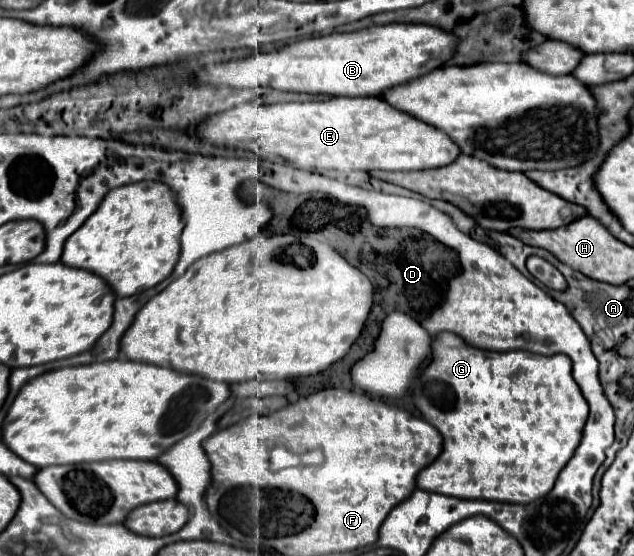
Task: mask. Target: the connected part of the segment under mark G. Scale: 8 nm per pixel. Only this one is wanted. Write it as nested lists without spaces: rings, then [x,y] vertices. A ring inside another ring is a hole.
[[[441,332],[433,340],[433,358],[425,366],[425,370],[421,370],[421,376],[417,378],[417,386],[413,386],[413,394],[411,396],[413,396],[415,406],[425,416],[425,420],[429,424],[433,424],[441,432],[441,436],[443,436],[443,450],[437,456],[437,460],[433,460],[427,468],[423,468],[419,472],[419,476],[417,476],[417,488],[427,490],[427,492],[445,494],[445,496],[455,496],[455,498],[467,498],[467,500],[495,500],[495,502],[529,504],[529,502],[537,500],[537,498],[545,496],[553,488],[559,472],[565,468],[565,464],[575,454],[575,450],[577,450],[577,446],[581,442],[583,426],[585,426],[587,416],[589,416],[589,404],[583,398],[577,382],[571,376],[571,360],[565,354],[541,356],[541,354],[531,354],[531,352],[523,352],[523,350],[489,352],[489,350],[481,350],[481,348],[475,348],[475,346],[465,344],[461,336],[451,334],[451,332]]]

